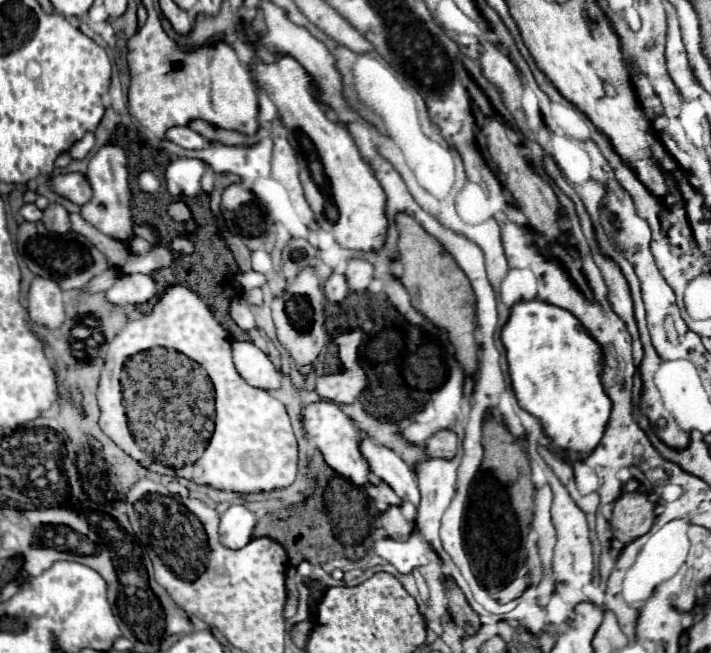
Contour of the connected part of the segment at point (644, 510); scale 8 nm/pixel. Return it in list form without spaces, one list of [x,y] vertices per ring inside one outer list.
[[[624,492],[620,498],[614,500],[610,520],[612,534],[628,544],[634,538],[646,534],[652,528],[654,518],[654,504],[646,498],[644,492]]]

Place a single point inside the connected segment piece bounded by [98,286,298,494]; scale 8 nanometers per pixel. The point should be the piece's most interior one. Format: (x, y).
(253, 448)

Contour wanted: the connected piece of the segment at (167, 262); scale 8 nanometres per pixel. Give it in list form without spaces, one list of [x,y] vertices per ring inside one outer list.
[[[154,246],[152,252],[144,254],[144,256],[130,256],[124,266],[120,268],[120,274],[134,274],[134,272],[142,272],[142,274],[152,274],[158,268],[166,268],[172,266],[178,252],[166,252],[173,250],[164,248],[164,246]]]

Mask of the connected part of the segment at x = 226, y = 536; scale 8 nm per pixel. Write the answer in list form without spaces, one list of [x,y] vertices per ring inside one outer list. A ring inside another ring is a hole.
[[[232,504],[220,520],[220,540],[224,546],[238,550],[246,546],[252,538],[252,530],[256,526],[256,516],[242,504]]]

